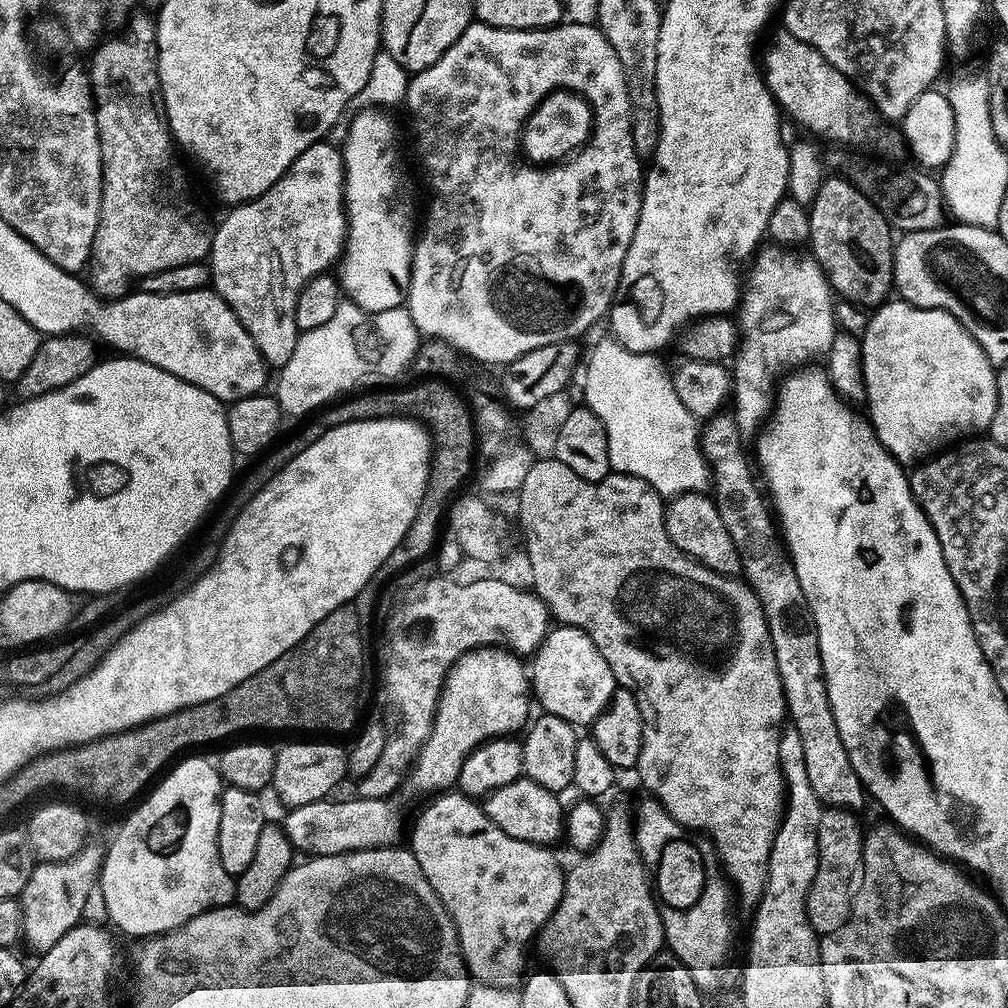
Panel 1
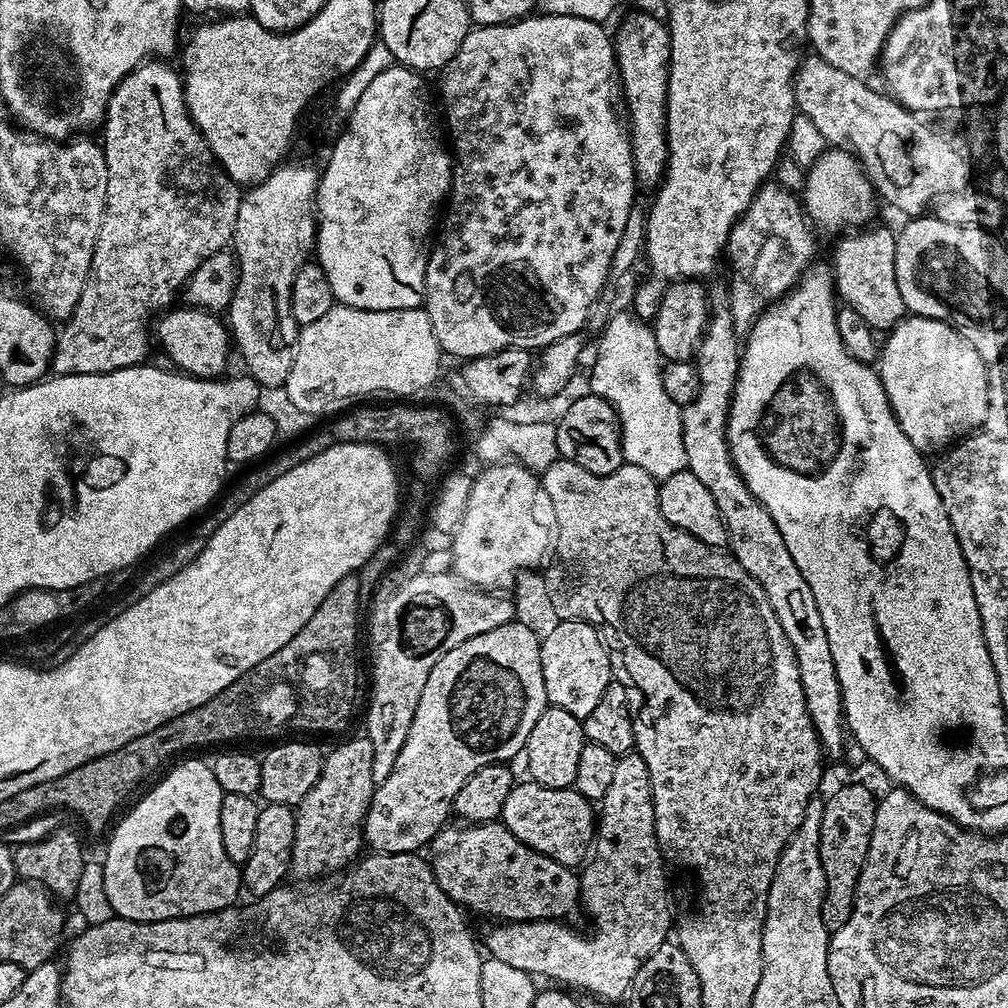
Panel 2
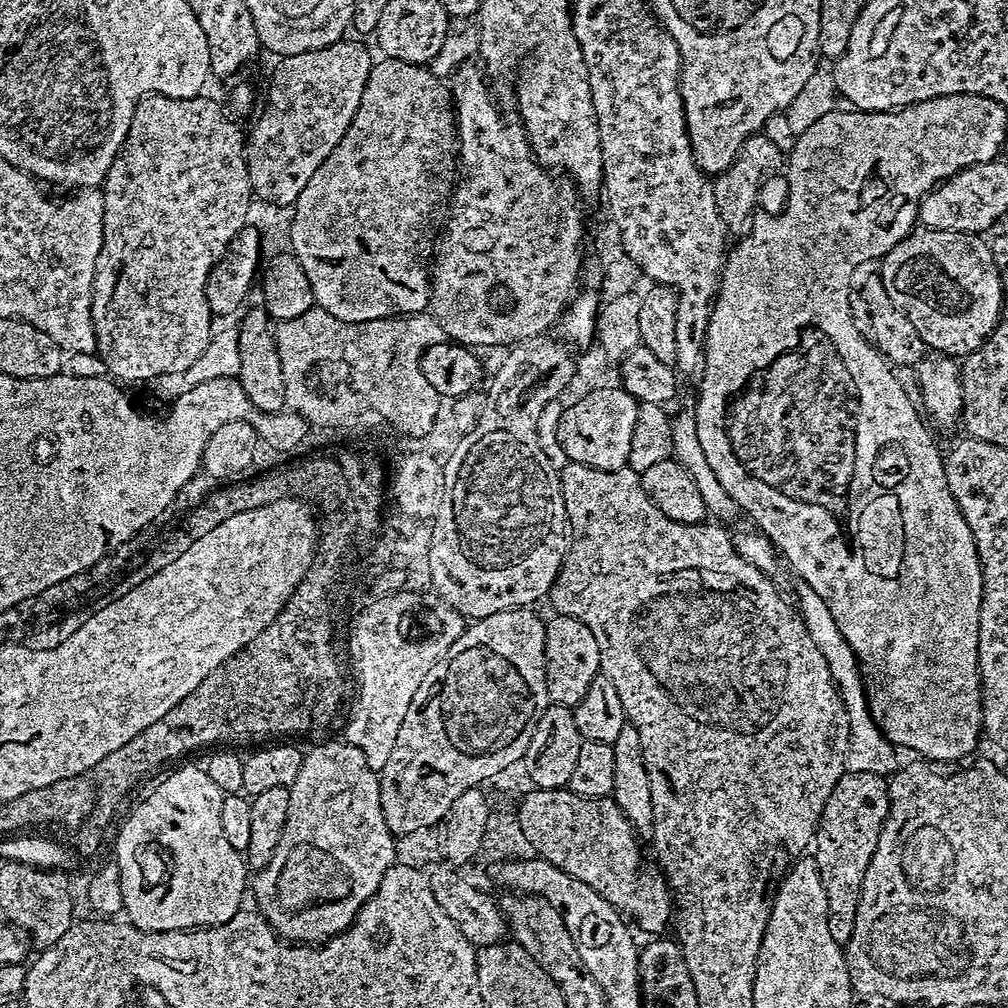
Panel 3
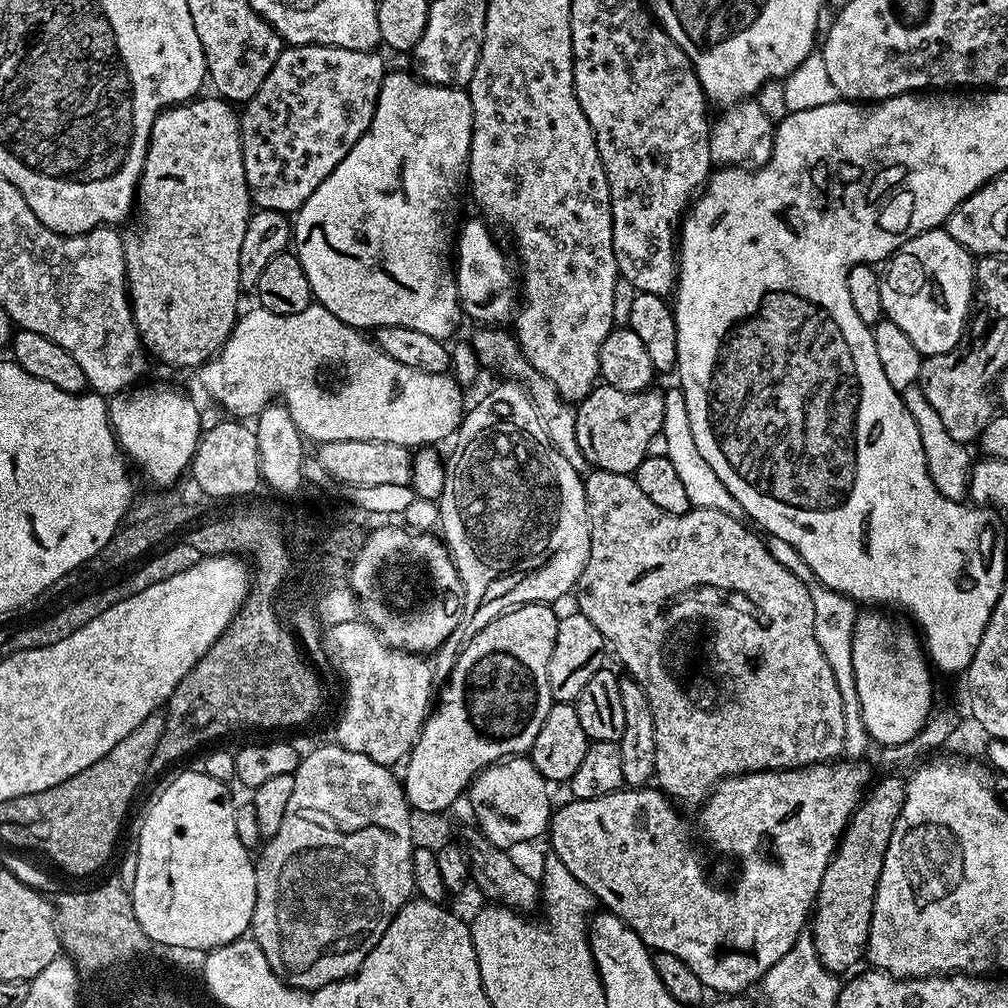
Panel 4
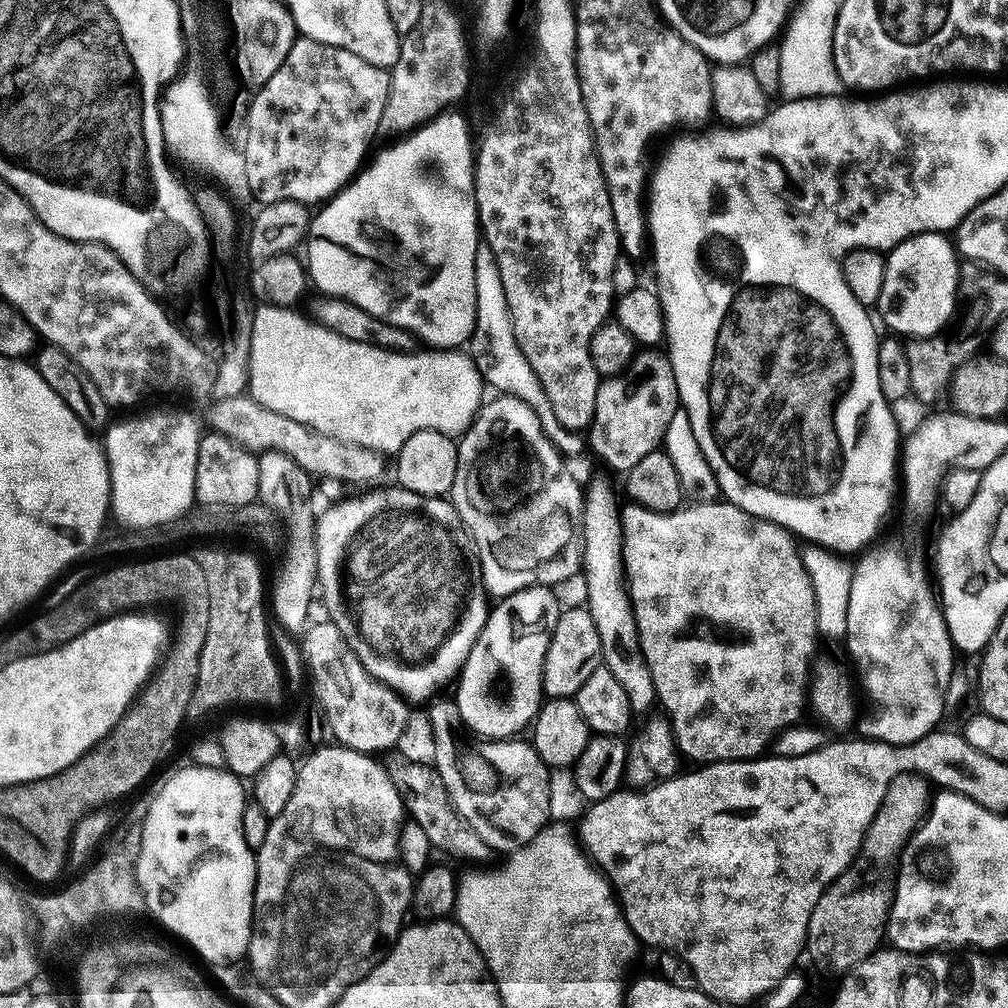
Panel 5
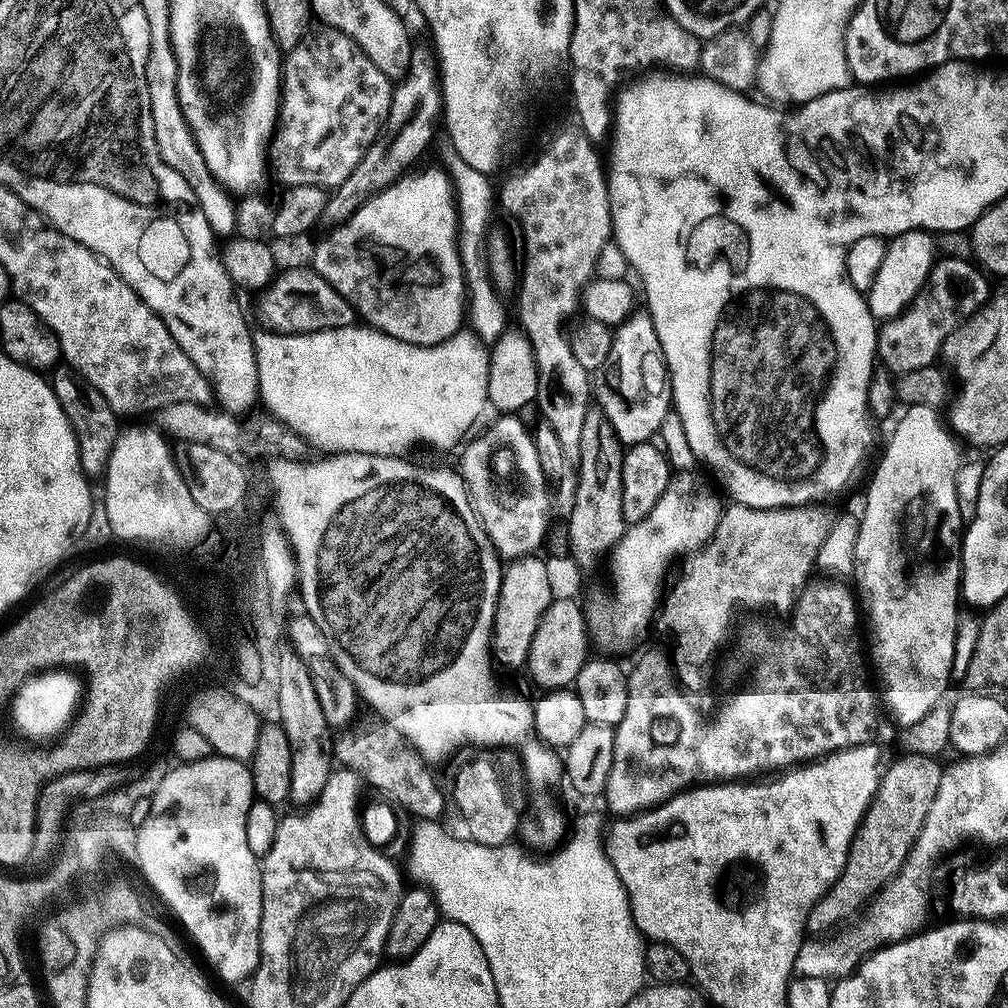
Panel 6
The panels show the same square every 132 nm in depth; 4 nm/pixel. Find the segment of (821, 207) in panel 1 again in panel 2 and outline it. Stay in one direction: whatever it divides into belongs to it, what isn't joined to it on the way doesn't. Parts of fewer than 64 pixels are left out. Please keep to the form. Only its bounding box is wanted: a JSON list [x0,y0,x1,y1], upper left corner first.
[830,226,905,334]

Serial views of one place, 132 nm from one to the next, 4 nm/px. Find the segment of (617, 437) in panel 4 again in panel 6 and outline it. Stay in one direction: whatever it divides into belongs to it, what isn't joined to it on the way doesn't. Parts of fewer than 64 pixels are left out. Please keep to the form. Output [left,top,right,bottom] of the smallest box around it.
[598,310,673,446]

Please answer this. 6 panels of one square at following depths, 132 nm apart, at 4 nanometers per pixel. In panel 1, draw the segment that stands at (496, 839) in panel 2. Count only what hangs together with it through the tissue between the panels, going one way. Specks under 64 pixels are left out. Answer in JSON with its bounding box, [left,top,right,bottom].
[410,790,565,989]

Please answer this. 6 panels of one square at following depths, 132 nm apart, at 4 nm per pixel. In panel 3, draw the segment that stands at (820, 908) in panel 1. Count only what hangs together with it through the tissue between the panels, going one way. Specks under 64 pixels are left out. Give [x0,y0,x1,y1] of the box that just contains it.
[814,771,888,945]

